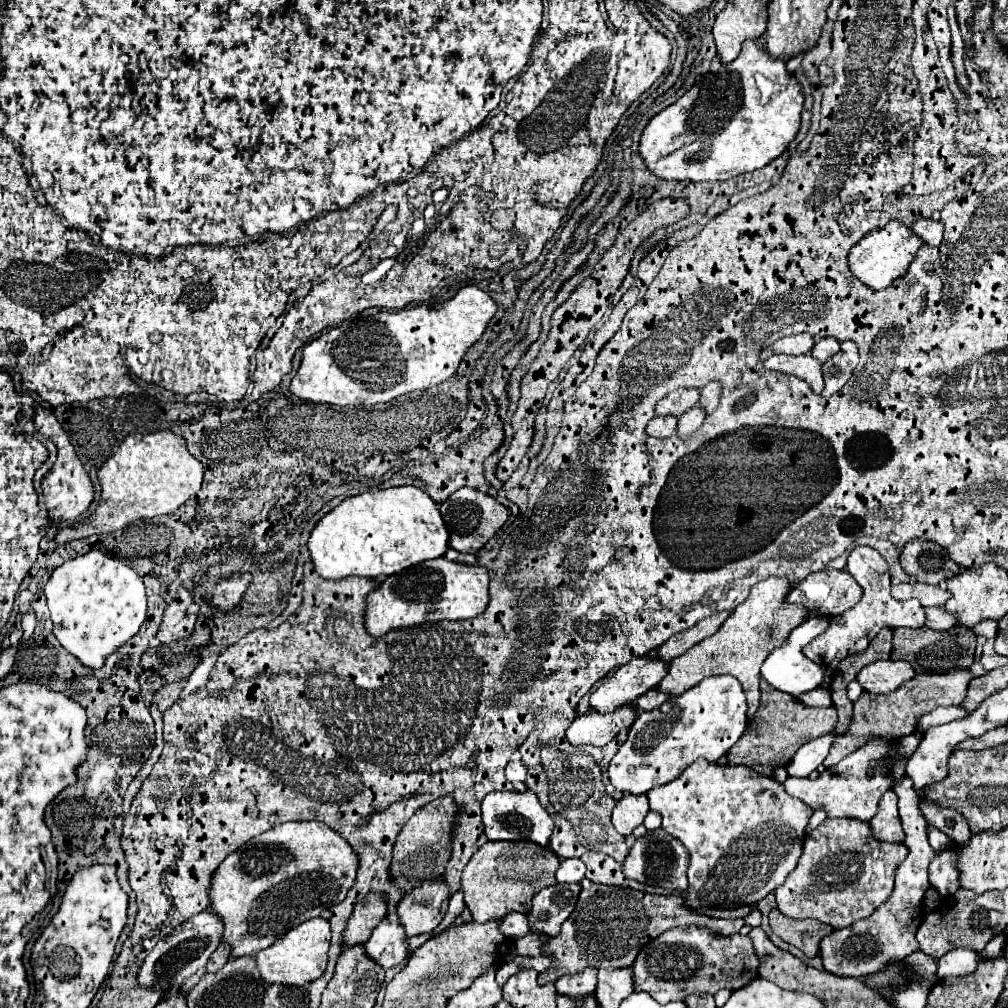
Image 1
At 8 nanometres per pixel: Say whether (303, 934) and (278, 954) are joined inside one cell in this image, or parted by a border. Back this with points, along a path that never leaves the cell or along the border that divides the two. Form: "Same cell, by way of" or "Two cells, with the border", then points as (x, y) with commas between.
Same cell, by way of (294, 949)

